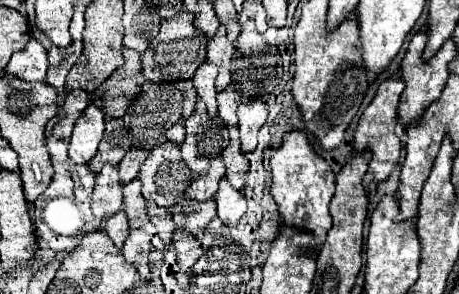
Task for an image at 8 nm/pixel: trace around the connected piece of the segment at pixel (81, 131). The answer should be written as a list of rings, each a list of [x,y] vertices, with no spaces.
[[[91,103],[75,123],[69,141],[71,161],[89,163],[97,153],[97,145],[101,137],[103,137],[103,113]]]

